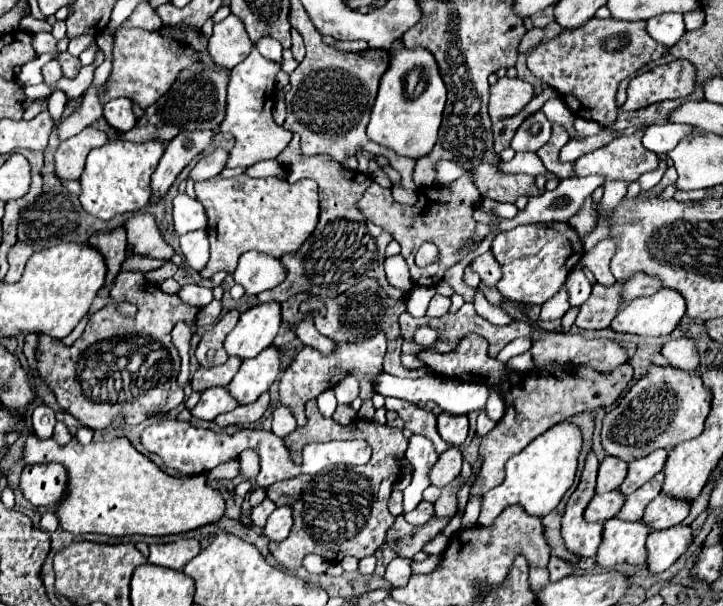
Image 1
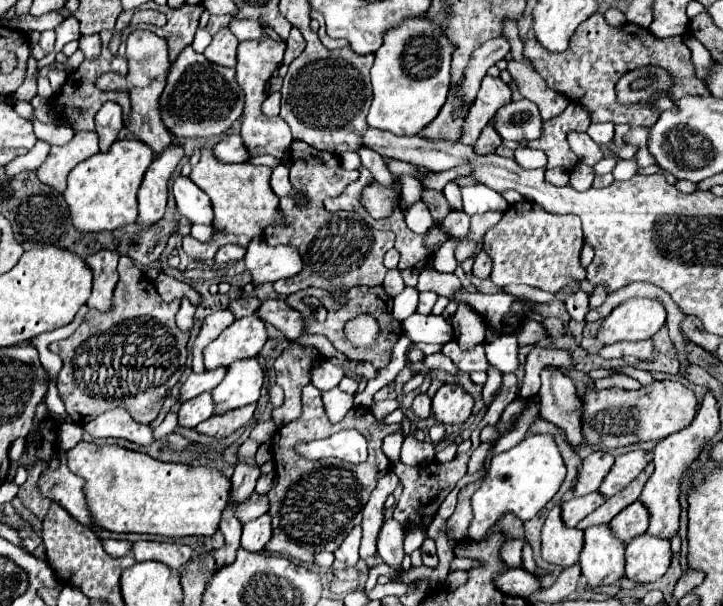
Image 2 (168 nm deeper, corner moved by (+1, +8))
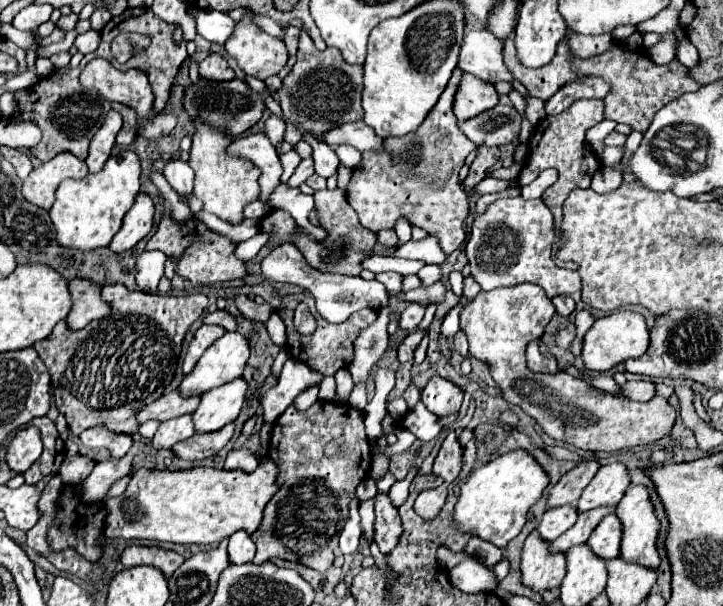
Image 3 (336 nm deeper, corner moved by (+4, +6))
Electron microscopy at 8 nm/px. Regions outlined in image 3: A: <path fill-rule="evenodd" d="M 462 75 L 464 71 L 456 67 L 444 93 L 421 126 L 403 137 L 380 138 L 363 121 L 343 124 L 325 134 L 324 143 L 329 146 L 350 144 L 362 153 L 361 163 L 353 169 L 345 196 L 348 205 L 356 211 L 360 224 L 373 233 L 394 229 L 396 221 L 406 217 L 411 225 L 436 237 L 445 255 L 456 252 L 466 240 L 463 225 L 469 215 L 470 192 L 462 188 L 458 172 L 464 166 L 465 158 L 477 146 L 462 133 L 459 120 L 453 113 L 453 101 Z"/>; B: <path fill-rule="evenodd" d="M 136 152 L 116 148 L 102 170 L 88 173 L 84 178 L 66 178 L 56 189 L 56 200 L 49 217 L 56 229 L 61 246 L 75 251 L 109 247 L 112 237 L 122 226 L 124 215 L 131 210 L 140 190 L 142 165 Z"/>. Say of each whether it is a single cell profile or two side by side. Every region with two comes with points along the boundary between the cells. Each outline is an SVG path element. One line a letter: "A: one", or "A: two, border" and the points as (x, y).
A: two, border (384, 139), (378, 151), (366, 150), (362, 153)
B: one

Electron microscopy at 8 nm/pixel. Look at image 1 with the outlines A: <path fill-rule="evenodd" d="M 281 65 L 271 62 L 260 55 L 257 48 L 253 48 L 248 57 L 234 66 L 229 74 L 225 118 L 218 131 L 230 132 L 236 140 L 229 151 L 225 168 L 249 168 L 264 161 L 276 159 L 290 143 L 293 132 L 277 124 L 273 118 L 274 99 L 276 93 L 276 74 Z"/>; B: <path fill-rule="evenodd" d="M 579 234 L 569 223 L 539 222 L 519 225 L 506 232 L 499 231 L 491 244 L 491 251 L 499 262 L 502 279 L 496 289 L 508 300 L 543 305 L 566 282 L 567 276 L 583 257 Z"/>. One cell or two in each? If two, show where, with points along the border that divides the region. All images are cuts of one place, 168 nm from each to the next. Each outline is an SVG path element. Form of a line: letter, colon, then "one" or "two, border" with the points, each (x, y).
A: one
B: one

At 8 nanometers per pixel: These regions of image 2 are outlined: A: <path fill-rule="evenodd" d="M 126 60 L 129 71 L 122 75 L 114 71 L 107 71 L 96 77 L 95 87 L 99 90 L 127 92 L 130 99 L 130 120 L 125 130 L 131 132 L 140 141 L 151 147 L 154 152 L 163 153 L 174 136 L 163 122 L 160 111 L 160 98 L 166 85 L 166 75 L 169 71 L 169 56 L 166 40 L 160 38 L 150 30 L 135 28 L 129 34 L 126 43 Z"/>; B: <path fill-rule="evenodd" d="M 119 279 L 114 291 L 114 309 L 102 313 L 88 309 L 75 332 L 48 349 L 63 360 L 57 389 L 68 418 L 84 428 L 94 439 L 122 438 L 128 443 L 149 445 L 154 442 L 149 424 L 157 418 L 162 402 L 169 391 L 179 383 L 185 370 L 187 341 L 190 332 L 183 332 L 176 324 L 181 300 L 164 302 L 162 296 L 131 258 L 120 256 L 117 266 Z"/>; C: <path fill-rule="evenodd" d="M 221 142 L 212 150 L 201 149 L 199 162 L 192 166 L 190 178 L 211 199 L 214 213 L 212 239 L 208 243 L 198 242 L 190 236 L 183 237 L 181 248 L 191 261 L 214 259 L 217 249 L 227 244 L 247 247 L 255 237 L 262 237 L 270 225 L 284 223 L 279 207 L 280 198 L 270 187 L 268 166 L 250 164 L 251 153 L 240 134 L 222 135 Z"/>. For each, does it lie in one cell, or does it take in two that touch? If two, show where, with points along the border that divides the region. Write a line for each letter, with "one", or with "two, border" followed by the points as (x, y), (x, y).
A: one
B: two, border (148, 425), (136, 421), (122, 407), (117, 406), (107, 409), (88, 420), (82, 426)
C: two, border (212, 150), (212, 153), (223, 162), (248, 163)

